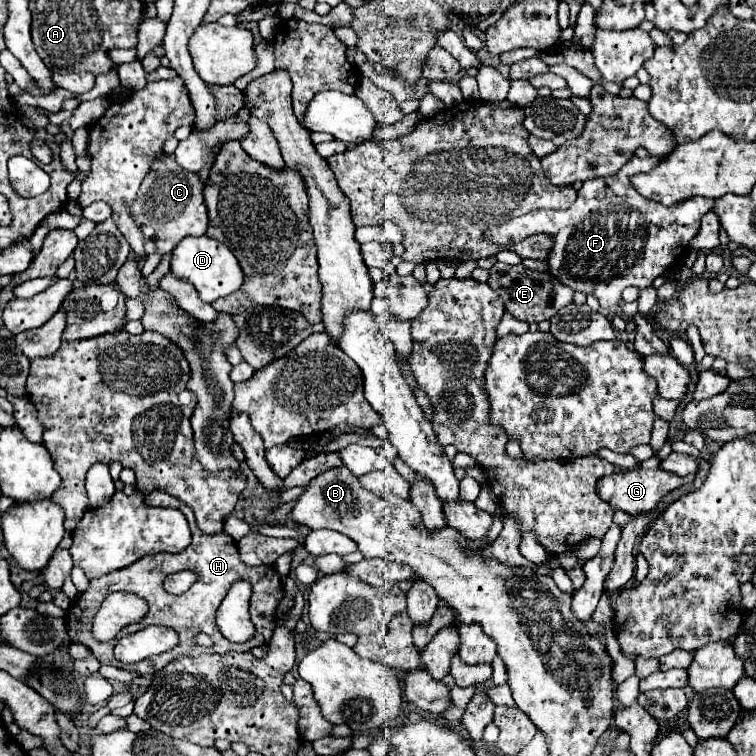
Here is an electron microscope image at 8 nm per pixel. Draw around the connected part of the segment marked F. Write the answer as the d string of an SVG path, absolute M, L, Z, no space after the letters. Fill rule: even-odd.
M654 156L632 158L614 176L586 180L582 184L582 188L578 190L578 198L576 198L574 206L570 206L568 210L532 210L524 216L512 218L506 224L486 228L484 238L490 242L498 242L498 244L512 244L512 242L520 242L520 240L528 238L530 234L540 234L540 232L550 234L554 238L554 246L550 248L550 254L548 254L550 276L558 278L558 282L562 282L564 286L570 286L576 292L596 296L600 306L604 310L610 310L622 300L624 288L628 288L628 286L636 286L640 290L648 288L648 286L652 286L652 282L658 276L662 276L670 268L674 268L680 262L680 256L684 256L684 252L688 250L690 240L698 234L700 218L706 212L710 212L714 206L714 200L698 198L698 196L688 198L686 202L680 202L678 206L662 206L654 200L640 196L636 192L636 188L632 186L630 178L634 174L650 172L654 166L658 166L658 160L660 158L654 158Z

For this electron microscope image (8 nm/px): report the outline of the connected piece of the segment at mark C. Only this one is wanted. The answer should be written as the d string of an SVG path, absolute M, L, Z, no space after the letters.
M162 154L150 164L150 172L142 180L138 198L132 202L130 212L144 234L146 254L170 254L184 236L202 236L208 228L208 210L204 204L204 182L196 172L182 170L174 156Z

